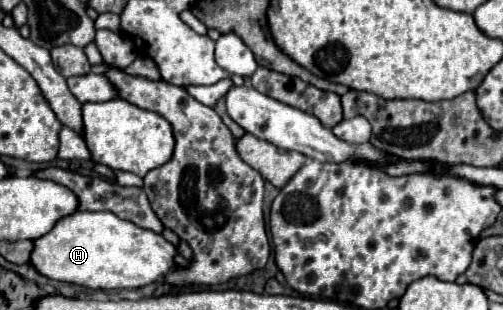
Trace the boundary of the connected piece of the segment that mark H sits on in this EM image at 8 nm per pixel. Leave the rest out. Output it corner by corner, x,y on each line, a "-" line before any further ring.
77,211
63,217
55,229
35,239
31,263
55,281
75,283
87,289
139,289
161,281
175,267
177,247
161,233
141,229
113,213

